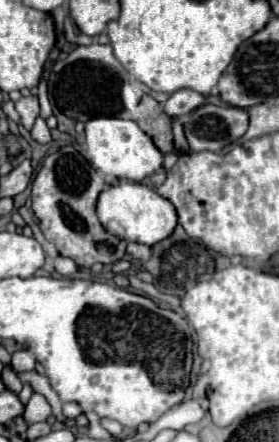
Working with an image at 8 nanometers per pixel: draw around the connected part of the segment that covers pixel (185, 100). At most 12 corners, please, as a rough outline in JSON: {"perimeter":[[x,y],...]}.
{"perimeter":[[191,89],[175,91],[165,113],[183,117],[205,103],[205,95]]}

